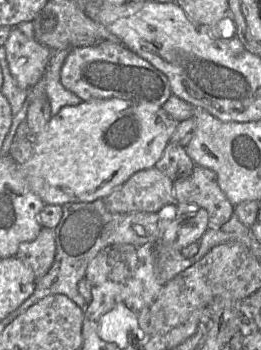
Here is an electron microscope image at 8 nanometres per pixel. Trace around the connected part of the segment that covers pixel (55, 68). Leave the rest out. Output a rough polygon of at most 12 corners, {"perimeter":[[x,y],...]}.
{"perimeter":[[71,49],[52,51],[44,73],[52,116],[82,102],[60,81]]}

